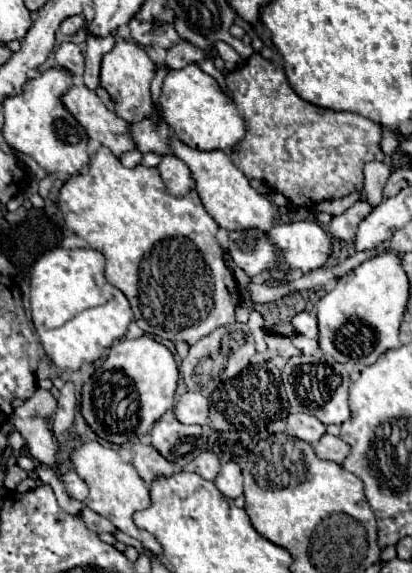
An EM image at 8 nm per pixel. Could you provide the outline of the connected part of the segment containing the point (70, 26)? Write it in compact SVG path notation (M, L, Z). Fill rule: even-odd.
M71 16L71 18L67 18L63 24L61 24L61 32L63 34L67 34L67 36L73 36L73 34L77 34L79 30L81 30L81 26L83 26L83 18L81 16Z

